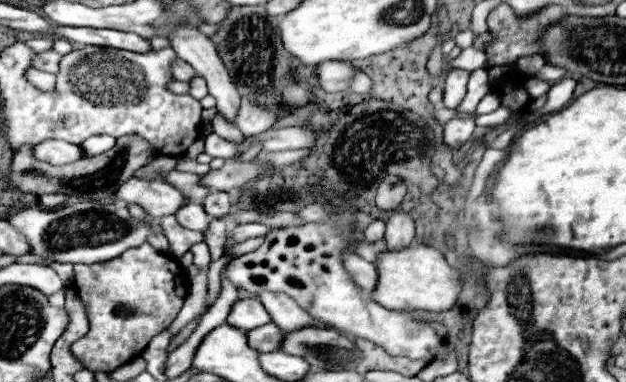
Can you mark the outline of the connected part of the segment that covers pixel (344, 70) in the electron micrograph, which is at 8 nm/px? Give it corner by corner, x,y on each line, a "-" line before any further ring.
324,61
316,67
316,77
318,85
326,93
336,93
336,91
346,91
348,83
352,79
354,67
342,61

